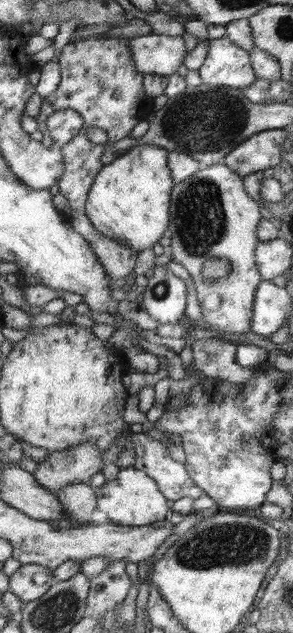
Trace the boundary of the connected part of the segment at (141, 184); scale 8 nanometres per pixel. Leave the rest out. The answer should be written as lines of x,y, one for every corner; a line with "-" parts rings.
137,144
101,168
85,203
85,213
99,232
138,252
153,248
155,243
160,241
171,223
172,190
175,188
172,170
169,169
168,153
169,151
161,146

